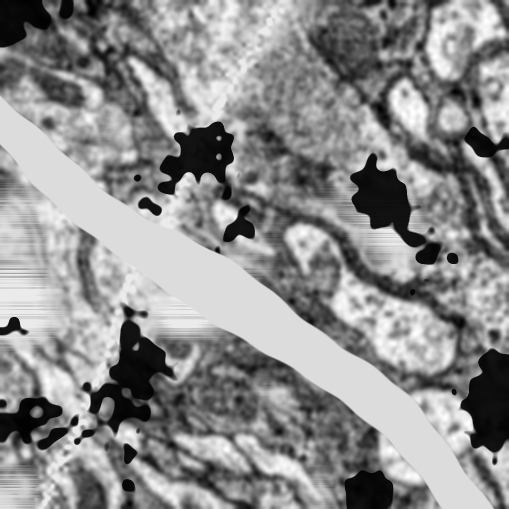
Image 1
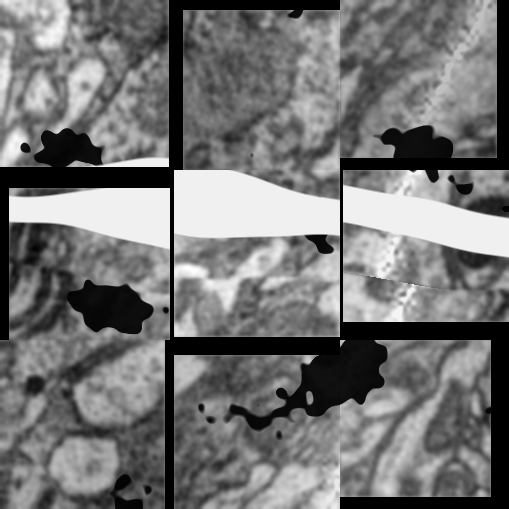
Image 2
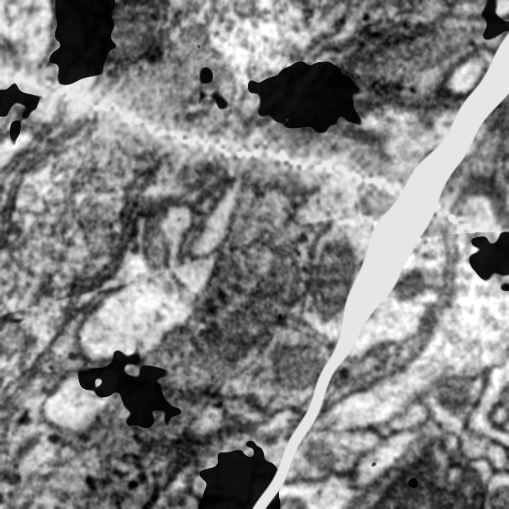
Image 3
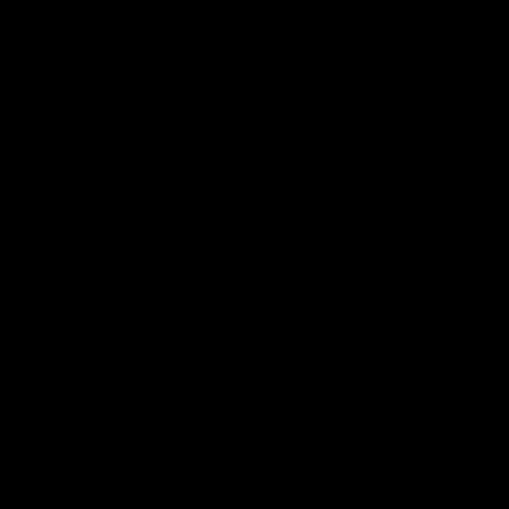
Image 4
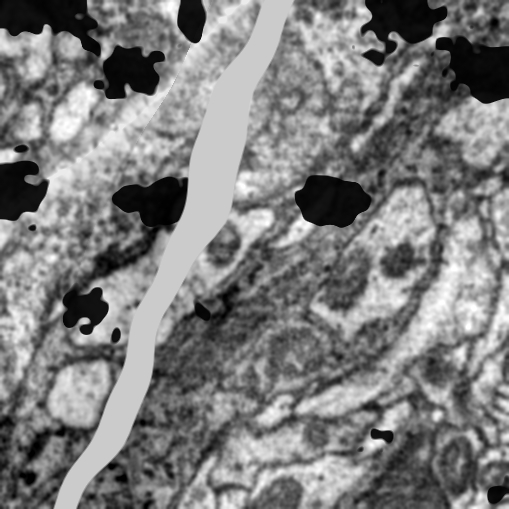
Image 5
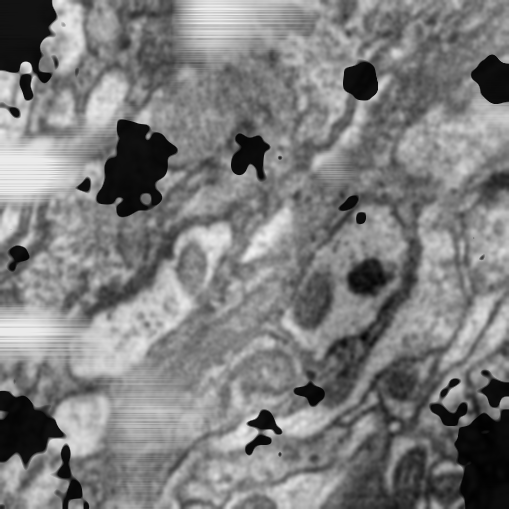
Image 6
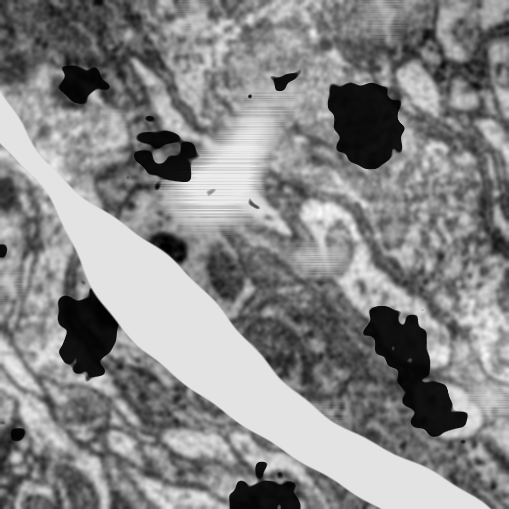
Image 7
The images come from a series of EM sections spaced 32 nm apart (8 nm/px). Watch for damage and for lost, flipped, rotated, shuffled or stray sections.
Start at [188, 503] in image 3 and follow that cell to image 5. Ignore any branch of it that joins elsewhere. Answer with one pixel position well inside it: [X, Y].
[197, 508]

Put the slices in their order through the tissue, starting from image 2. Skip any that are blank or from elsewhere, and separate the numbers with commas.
2, 1, 7, 6, 5, 3

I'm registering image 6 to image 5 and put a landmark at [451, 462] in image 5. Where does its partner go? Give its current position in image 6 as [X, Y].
[404, 472]

